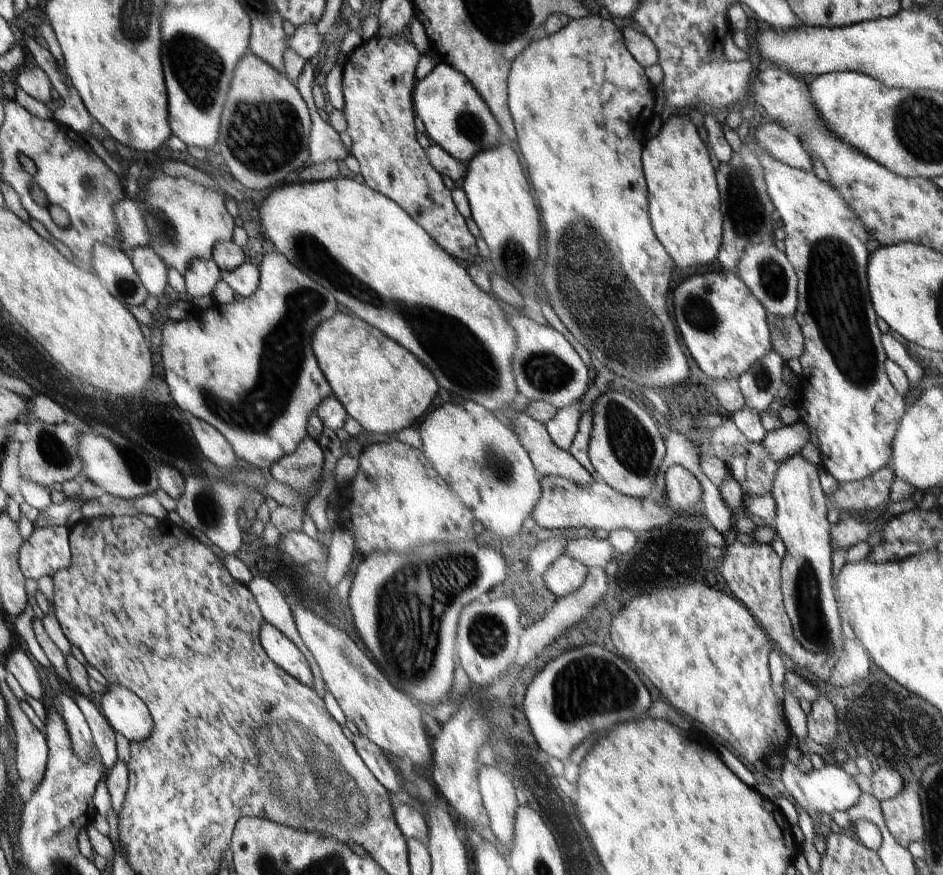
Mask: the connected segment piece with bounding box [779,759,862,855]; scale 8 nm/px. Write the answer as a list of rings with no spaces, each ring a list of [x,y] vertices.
[[[784,759],[779,775],[780,780],[786,787],[786,791],[796,800],[797,807],[802,808],[812,816],[816,834],[814,848],[820,852],[819,854],[823,855],[827,849],[827,842],[820,835],[820,830],[818,830],[820,824],[814,817],[821,814],[831,815],[834,811],[850,810],[850,808],[858,804],[858,800],[862,796],[862,790],[858,788],[854,777],[847,774],[837,765],[824,765],[822,768],[812,768],[811,771],[804,773],[796,764],[792,764],[792,762]]]

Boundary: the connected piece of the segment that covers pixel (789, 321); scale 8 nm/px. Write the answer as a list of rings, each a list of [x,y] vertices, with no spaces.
[[[767,315],[772,348],[786,362],[792,358],[799,360],[804,354],[804,335],[796,319]]]

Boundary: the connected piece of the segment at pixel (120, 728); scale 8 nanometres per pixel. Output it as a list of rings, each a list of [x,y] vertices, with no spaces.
[[[109,684],[108,690],[98,696],[100,708],[115,732],[130,742],[144,742],[154,730],[149,708],[134,692],[124,686]]]

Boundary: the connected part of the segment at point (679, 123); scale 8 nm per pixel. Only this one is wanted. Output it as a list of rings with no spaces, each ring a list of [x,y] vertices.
[[[676,115],[663,122],[659,134],[652,139],[646,139],[641,159],[649,192],[649,216],[660,244],[666,248],[666,252],[680,268],[712,264],[718,256],[724,230],[720,193],[710,153],[690,117]]]

